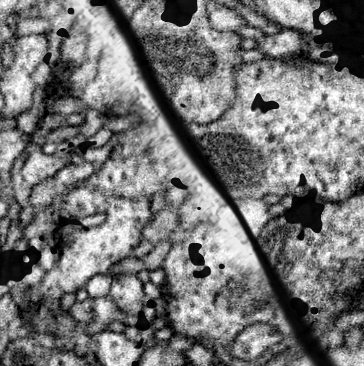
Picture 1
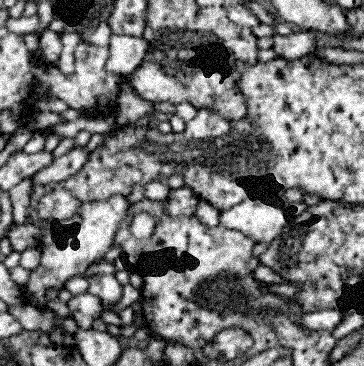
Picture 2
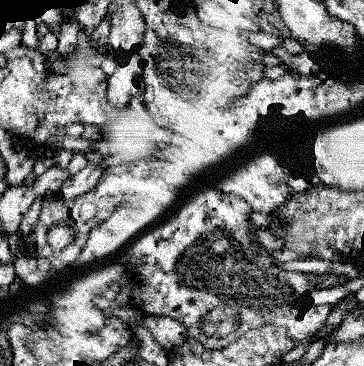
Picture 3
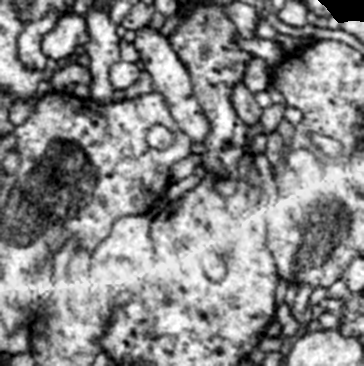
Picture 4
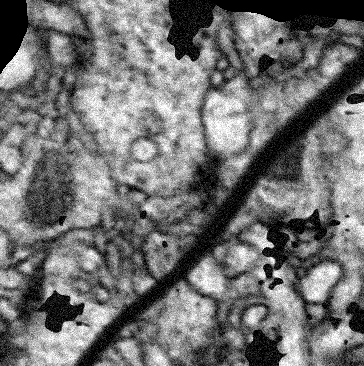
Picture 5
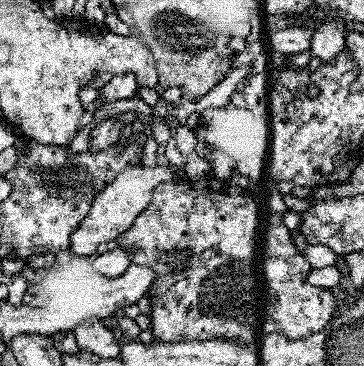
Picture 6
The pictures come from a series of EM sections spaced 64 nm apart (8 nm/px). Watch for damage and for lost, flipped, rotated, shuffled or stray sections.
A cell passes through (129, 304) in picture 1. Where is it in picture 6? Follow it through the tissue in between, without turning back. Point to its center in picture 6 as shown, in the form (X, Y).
(114, 264)

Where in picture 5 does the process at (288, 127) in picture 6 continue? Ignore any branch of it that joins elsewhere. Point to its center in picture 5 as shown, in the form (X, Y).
(150, 49)

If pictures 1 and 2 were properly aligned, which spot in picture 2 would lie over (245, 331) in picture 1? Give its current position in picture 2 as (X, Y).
(222, 333)

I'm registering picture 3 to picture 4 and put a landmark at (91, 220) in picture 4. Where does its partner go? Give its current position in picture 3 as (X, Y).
(235, 215)

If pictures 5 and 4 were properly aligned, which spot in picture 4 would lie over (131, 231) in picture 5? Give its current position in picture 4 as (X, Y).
(248, 171)

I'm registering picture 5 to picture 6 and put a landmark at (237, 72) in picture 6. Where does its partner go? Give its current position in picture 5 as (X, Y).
(90, 146)

